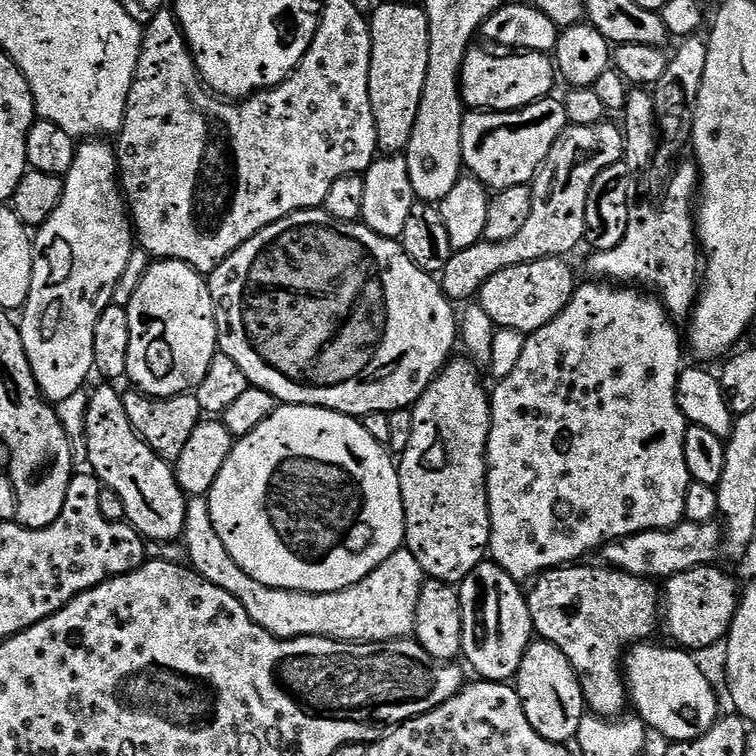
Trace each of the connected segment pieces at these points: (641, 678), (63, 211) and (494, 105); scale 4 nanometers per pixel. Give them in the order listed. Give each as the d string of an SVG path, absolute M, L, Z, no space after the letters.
M638 644L626 656L626 688L630 693L631 703L633 705L636 703L639 718L653 733L654 731L661 732L666 738L665 741L668 742L696 740L707 734L716 725L717 719L721 715L720 704L716 701L716 692L712 689L707 674L696 665L696 660L692 657L695 655L676 646L651 648L648 644Z
M84 142L76 149L74 166L70 166L68 175L63 177L64 193L50 218L41 224L34 236L32 246L32 281L28 301L23 306L22 315L18 320L20 337L26 350L26 358L30 358L30 366L34 370L34 378L40 387L40 394L49 402L59 402L70 398L70 394L81 391L85 387L88 375L94 372L94 326L98 326L98 318L102 310L106 310L112 303L114 286L118 286L118 278L122 278L122 270L126 270L126 262L130 262L130 254L134 247L134 225L130 219L129 209L126 207L125 197L122 195L121 185L118 183L118 165L113 145L108 142Z
M473 47L464 56L464 65L460 71L460 95L469 109L511 112L513 108L525 108L535 100L543 100L553 95L552 83L558 80L558 72L545 53L520 50L515 54L500 55L504 56L495 56L492 52L483 52L482 49Z

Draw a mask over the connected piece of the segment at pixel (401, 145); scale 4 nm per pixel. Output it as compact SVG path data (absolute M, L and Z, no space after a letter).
M380 4L370 12L370 106L374 110L376 146L384 154L400 154L407 149L422 90L428 73L428 16L416 4Z

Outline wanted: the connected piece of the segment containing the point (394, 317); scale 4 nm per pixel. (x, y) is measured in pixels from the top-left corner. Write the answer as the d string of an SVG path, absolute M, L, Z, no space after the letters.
M323 207L307 208L304 212L295 212L286 218L282 218L278 222L274 222L270 226L266 226L258 234L254 234L254 238L247 240L242 246L238 246L238 250L234 250L224 260L221 260L216 265L216 269L207 277L208 289L212 295L212 305L216 311L216 342L219 351L225 352L230 358L234 358L234 362L238 362L238 367L242 369L242 374L246 374L249 385L254 388L261 388L266 390L276 399L281 405L285 404L305 404L311 408L325 408L331 412L340 412L343 416L355 416L362 418L366 414L374 414L375 412L387 412L389 414L396 414L399 408L405 410L411 409L416 401L420 399L420 395L428 389L428 385L436 378L437 372L448 363L450 357L453 355L452 347L458 344L458 312L454 310L453 301L445 296L444 291L440 289L440 281L435 275L423 272L410 257L404 252L404 247L401 246L399 240L391 240L385 236L374 234L374 230L367 228L363 222L355 225L356 236L347 236L345 229L338 226L337 221L333 220L329 212L325 212Z

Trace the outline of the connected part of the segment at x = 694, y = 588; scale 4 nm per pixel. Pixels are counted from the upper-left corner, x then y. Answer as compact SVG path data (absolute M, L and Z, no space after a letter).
M717 566L691 568L679 572L676 576L667 577L665 588L662 588L662 620L668 627L675 643L684 650L708 648L725 639L732 627L732 619L738 607L738 588L736 584Z

